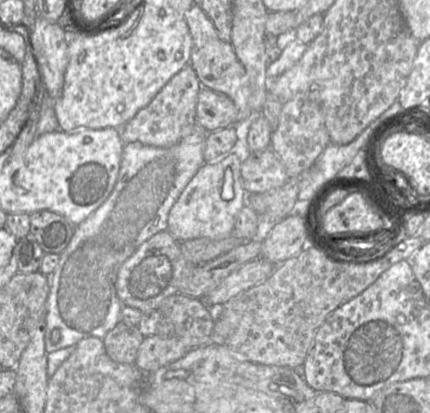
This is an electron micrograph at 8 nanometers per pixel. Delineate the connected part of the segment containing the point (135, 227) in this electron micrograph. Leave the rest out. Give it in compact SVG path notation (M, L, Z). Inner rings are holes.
M195 124L188 135L186 135L178 143L170 147L159 148L144 145L140 142L124 144L118 177L111 194L105 200L105 202L101 206L99 206L88 218L86 218L83 222L75 227L73 236L70 239L69 244L60 253L60 259L56 269L51 275L47 275L50 276L49 295L46 301L46 329L44 336L45 350L47 354L53 353L63 348L75 346L80 340L91 336L103 340L107 332L113 329L121 320L121 310L123 308L123 304L117 295L115 286L117 272L120 266L136 251L136 249L142 243L144 243L146 240L159 233L160 231L167 230L168 215L170 209L178 200L179 196L181 195L187 184L190 182L190 180L197 173L199 168L205 163L203 151L205 147L206 136L208 133L209 132L202 128L200 125Z

